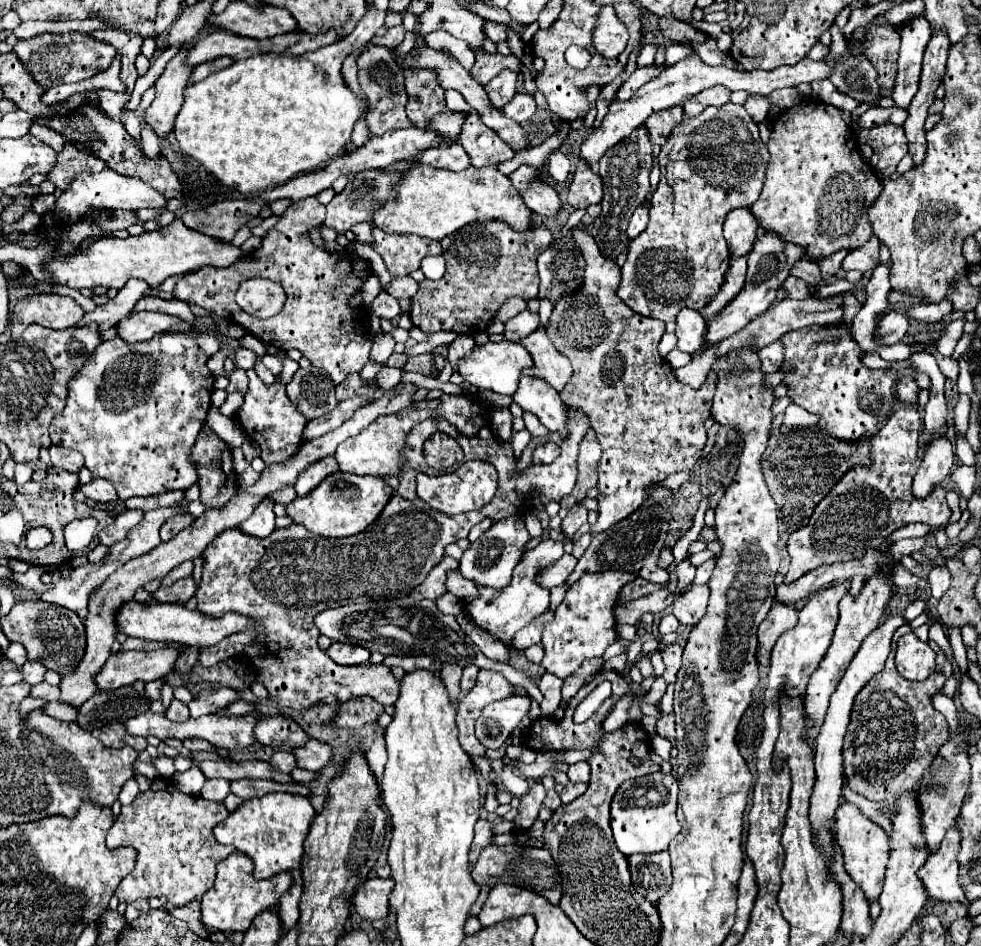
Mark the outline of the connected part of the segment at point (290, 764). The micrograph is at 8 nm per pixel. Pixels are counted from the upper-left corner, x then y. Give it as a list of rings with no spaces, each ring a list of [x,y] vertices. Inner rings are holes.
[[[275,751],[269,759],[271,767],[275,771],[281,771],[281,773],[291,773],[295,767],[297,767],[297,761],[295,761],[295,755],[289,753],[289,751]]]

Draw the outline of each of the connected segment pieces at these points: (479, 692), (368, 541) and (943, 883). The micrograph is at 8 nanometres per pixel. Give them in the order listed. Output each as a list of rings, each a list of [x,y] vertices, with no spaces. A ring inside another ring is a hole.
[[[481,669],[477,675],[475,687],[461,697],[457,705],[457,727],[459,727],[459,743],[469,755],[485,755],[487,749],[475,737],[475,721],[481,709],[487,703],[507,699],[515,693],[515,687],[501,675],[489,669]]]
[[[443,395],[441,399],[443,407],[437,413],[405,409],[393,415],[385,415],[363,429],[357,437],[347,439],[339,445],[335,459],[341,471],[375,477],[397,475],[403,449],[403,473],[399,473],[399,489],[393,493],[379,519],[363,533],[347,539],[323,539],[315,537],[303,525],[293,523],[291,527],[275,529],[265,539],[257,539],[235,527],[225,529],[223,533],[219,533],[219,537],[215,537],[215,541],[211,541],[211,545],[207,545],[207,549],[203,551],[203,575],[197,587],[197,609],[215,617],[227,611],[243,613],[261,619],[267,629],[263,633],[235,633],[223,639],[219,645],[201,649],[201,665],[211,667],[215,663],[227,661],[233,655],[245,653],[251,657],[257,681],[267,687],[269,699],[297,711],[325,701],[329,693],[335,695],[337,701],[347,701],[357,695],[375,697],[383,705],[393,705],[397,701],[399,681],[395,685],[391,669],[385,665],[337,665],[327,657],[325,651],[317,647],[319,631],[313,623],[313,617],[327,607],[339,607],[351,603],[357,597],[405,597],[417,585],[421,585],[427,573],[441,561],[445,545],[467,537],[471,527],[479,521],[491,519],[493,523],[497,523],[507,517],[525,517],[525,513],[529,513],[537,501],[545,505],[549,501],[561,501],[563,497],[567,497],[575,487],[579,443],[589,429],[587,417],[571,409],[571,437],[563,439],[557,433],[547,435],[547,441],[553,441],[561,447],[561,455],[549,465],[531,467],[531,479],[509,479],[509,473],[515,467],[525,469],[531,463],[531,453],[543,441],[543,437],[533,437],[517,459],[513,455],[513,447],[507,441],[501,441],[497,437],[471,437],[477,435],[483,423],[489,423],[489,409],[485,405],[465,395]],[[433,415],[443,415],[447,421]],[[435,431],[443,431],[457,439],[465,453],[465,461],[481,459],[495,465],[499,473],[499,489],[493,497],[493,503],[485,505],[479,511],[447,517],[431,509],[417,497],[415,477],[417,473],[429,473],[429,467],[425,467],[423,461],[423,443]]]
[[[953,825],[945,839],[941,841],[939,849],[929,855],[925,865],[917,871],[919,879],[923,881],[927,895],[937,901],[963,901],[963,889],[957,883],[957,853],[959,853],[961,833],[957,825]]]

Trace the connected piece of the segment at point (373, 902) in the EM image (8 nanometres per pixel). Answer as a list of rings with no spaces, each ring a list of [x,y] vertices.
[[[367,879],[351,897],[355,911],[363,919],[385,919],[389,913],[389,895],[393,891],[393,879]]]

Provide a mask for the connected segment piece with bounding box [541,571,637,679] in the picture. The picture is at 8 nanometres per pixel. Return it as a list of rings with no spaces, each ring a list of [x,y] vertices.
[[[587,573],[587,577],[581,577],[575,581],[575,585],[569,587],[563,603],[555,609],[555,617],[543,627],[541,643],[545,647],[545,657],[541,665],[545,671],[565,679],[577,667],[581,667],[583,661],[601,657],[609,645],[619,641],[615,633],[615,603],[621,587],[633,579],[637,579],[637,573]]]

